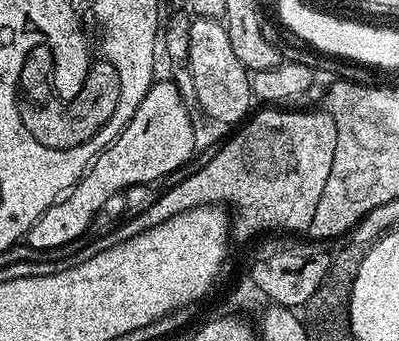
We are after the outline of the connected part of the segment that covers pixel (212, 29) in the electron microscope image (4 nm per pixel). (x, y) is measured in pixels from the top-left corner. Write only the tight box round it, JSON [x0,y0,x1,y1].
[190,17,255,128]

